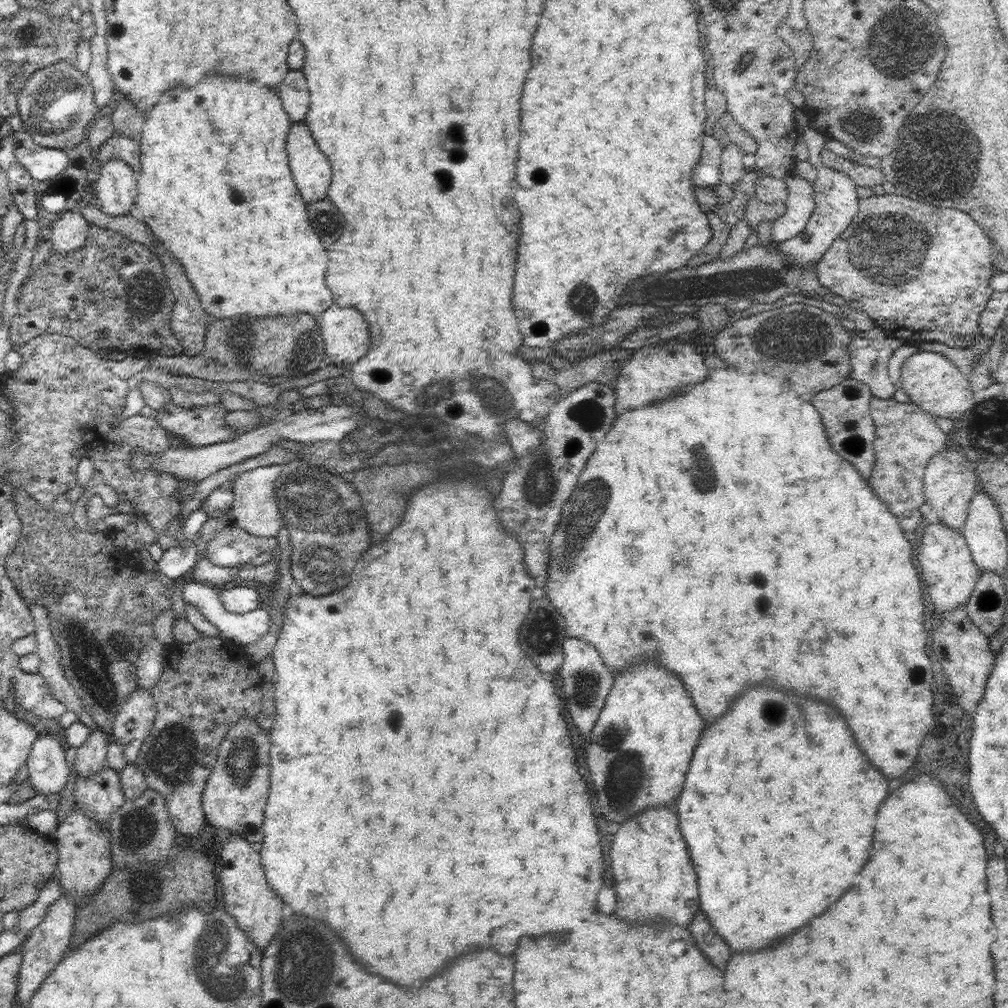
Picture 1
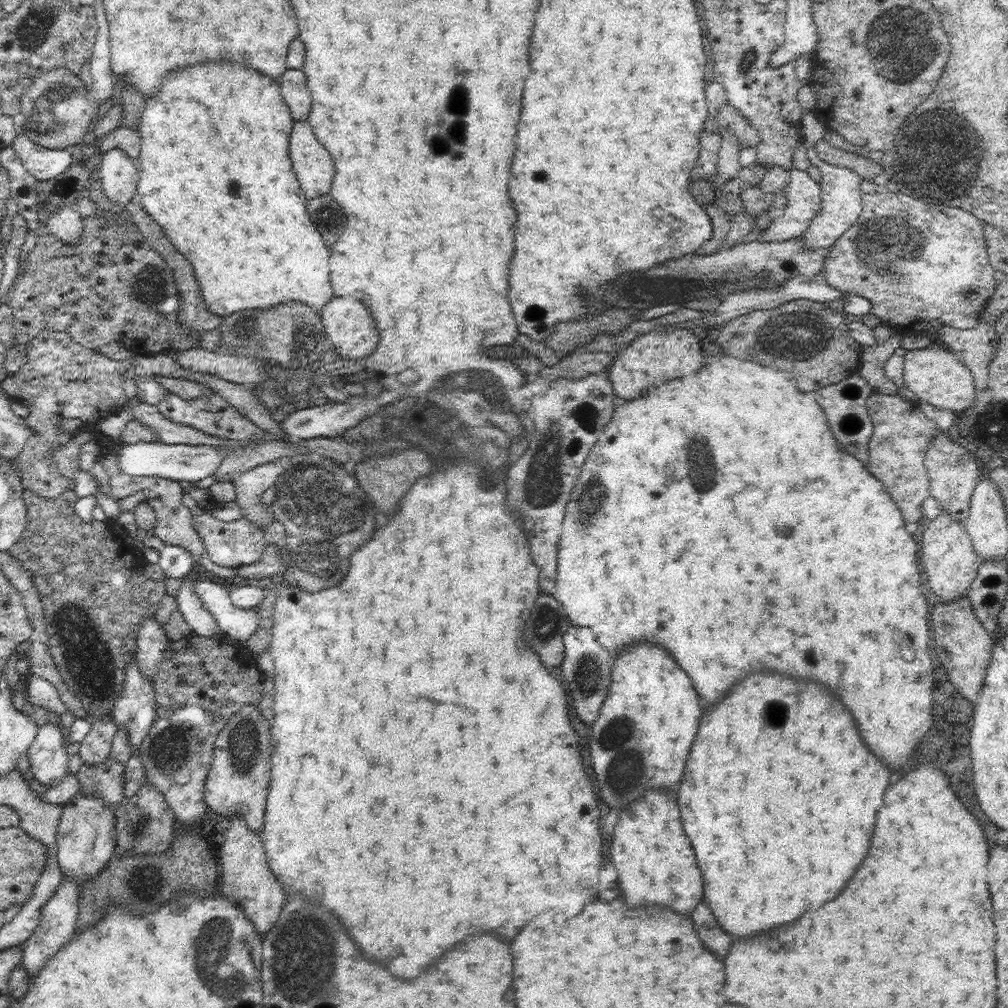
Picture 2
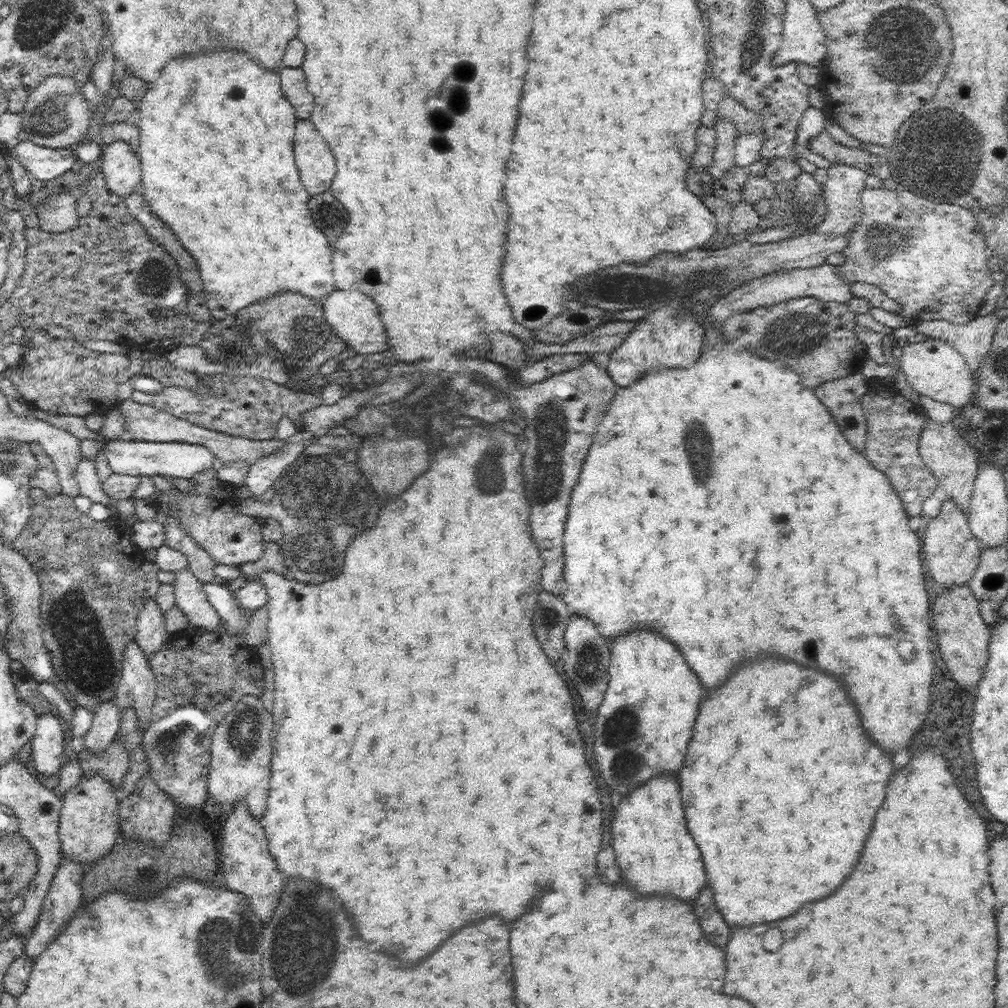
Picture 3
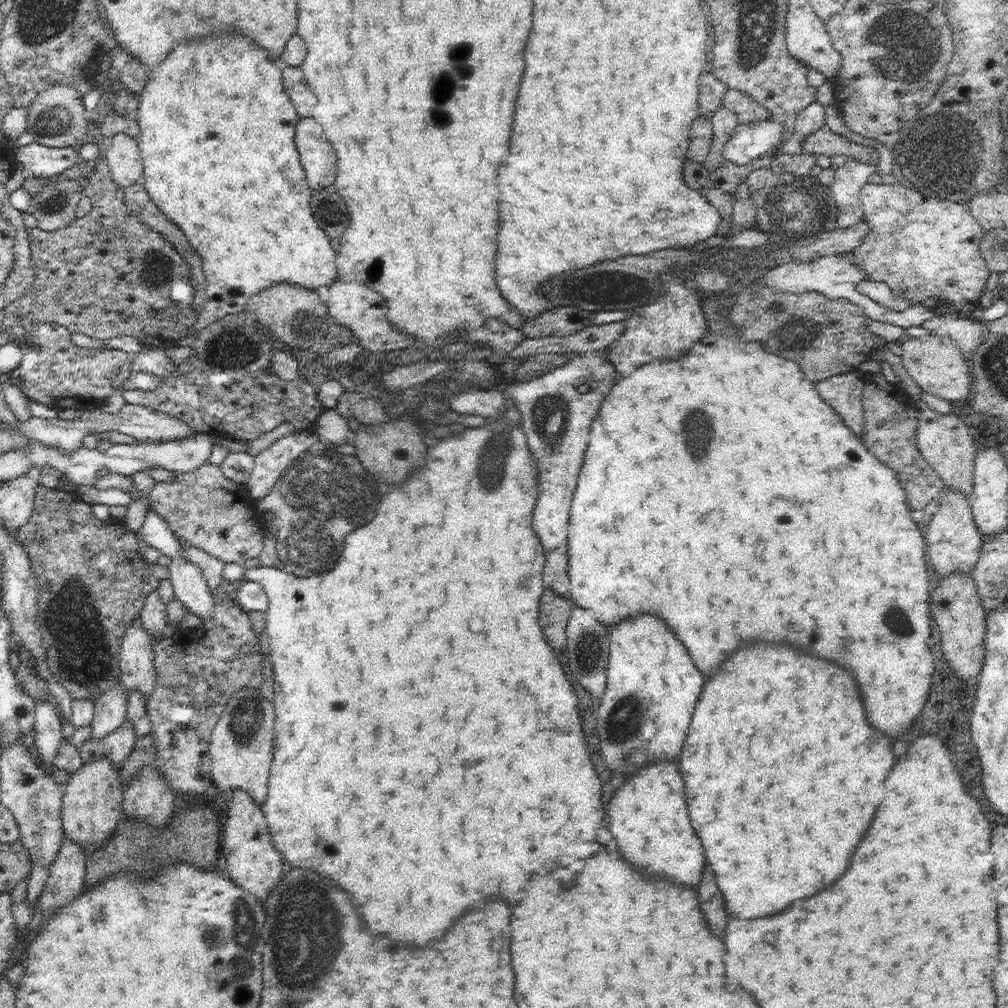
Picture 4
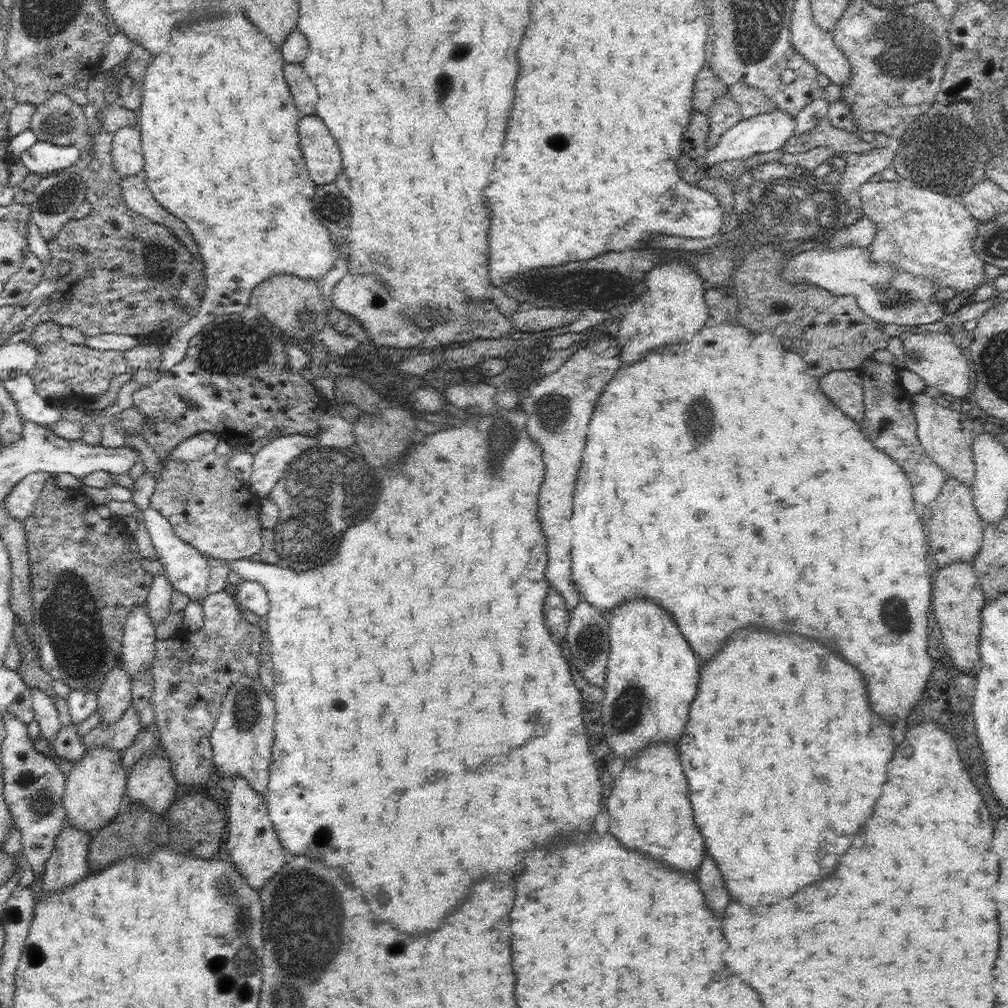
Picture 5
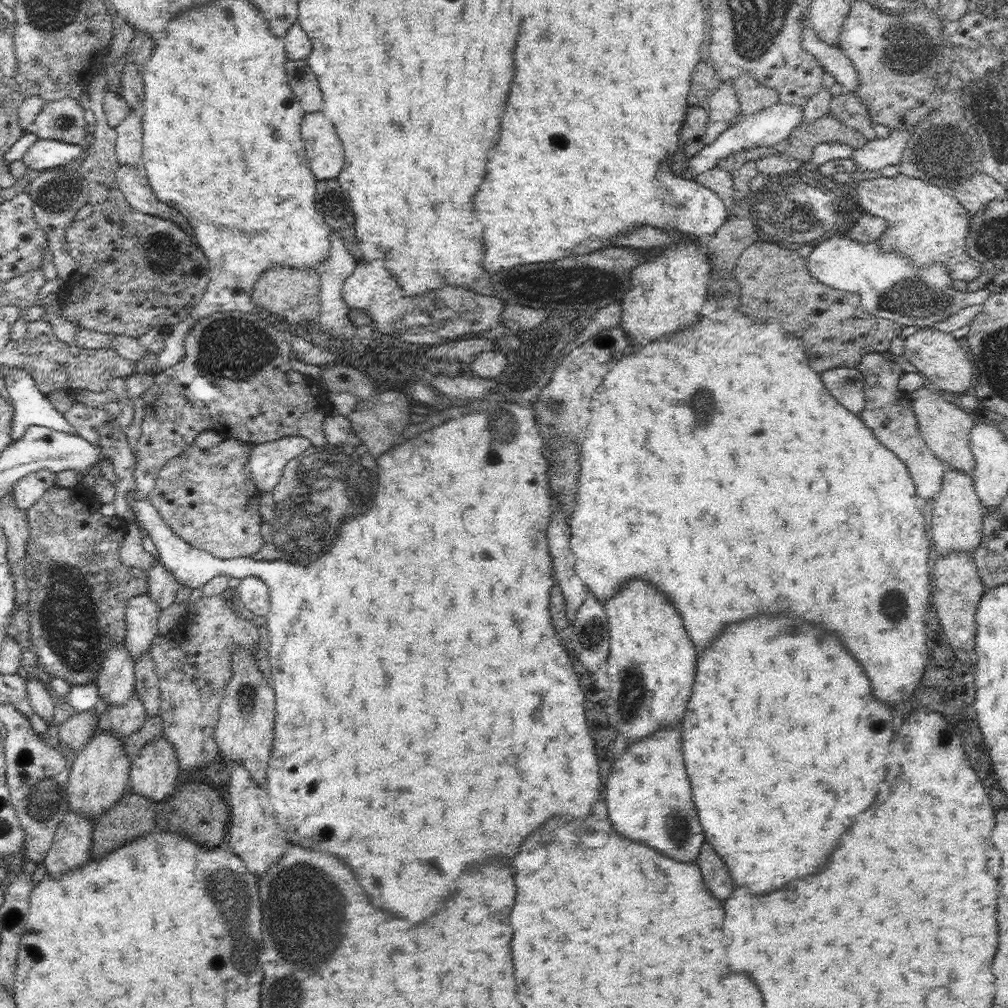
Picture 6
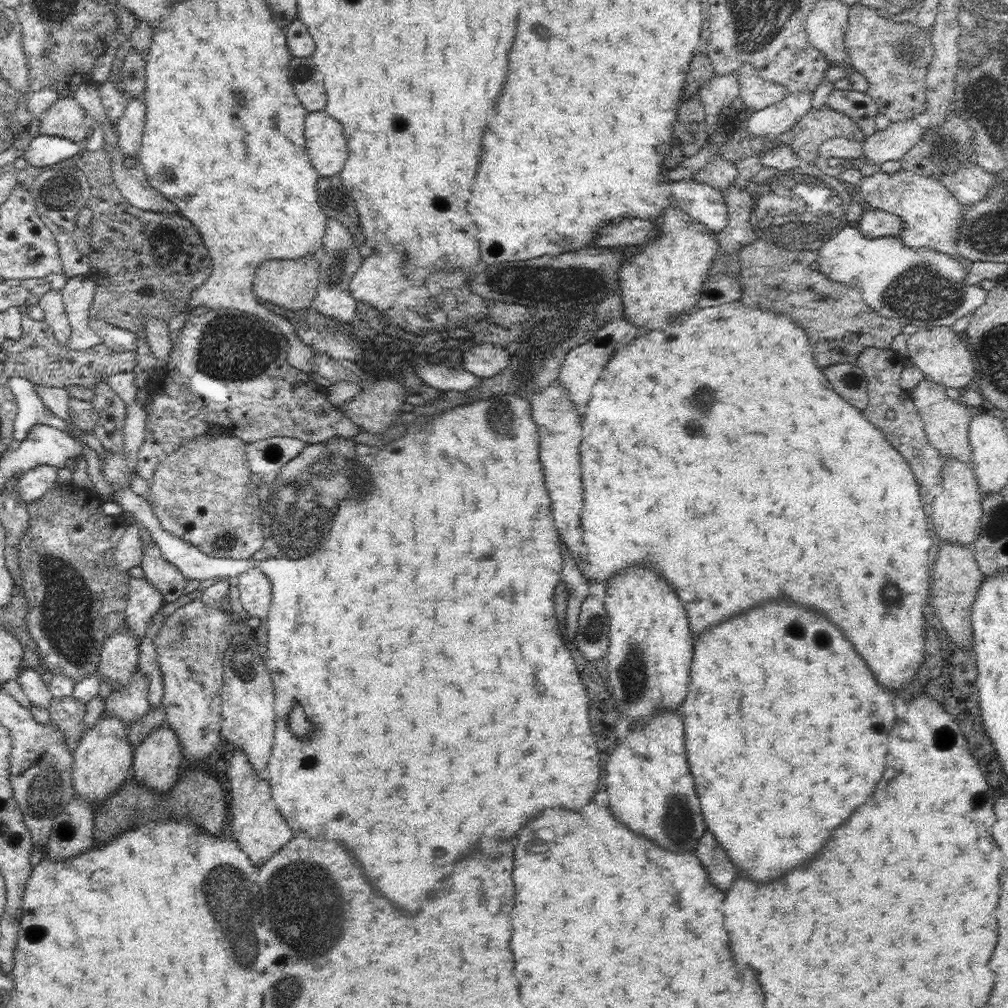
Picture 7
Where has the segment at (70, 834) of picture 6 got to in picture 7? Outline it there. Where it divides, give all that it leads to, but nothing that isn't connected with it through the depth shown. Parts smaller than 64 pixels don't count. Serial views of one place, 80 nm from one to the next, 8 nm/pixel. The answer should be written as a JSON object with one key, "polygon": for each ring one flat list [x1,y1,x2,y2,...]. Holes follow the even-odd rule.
{"polygon":[[75,795,68,806,54,819,45,847,50,860,66,860,88,852,96,845,93,833,96,808]]}

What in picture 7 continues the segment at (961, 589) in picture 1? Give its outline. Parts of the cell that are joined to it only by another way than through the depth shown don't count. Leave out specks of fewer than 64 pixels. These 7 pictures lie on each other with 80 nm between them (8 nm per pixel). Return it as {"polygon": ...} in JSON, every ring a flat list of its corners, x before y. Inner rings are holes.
{"polygon":[[946,457,942,469,942,492,933,500,933,525,935,534,943,542,956,542,962,546,972,546,980,534,983,513,983,491,979,487,973,468,966,463]]}

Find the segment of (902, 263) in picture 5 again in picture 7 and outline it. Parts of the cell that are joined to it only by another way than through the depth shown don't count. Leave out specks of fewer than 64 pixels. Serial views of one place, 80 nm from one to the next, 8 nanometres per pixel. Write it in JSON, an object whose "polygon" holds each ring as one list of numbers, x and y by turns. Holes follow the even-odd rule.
{"polygon":[[902,168,894,174,885,174,880,170,872,176,864,177,855,191,873,209,886,211,900,217,903,223,902,232,898,237,906,247,918,251,920,248,946,253,946,255,959,260,965,270,970,270,972,261,960,256,956,248,958,230,962,223,965,208,937,179,924,177,904,171]]}

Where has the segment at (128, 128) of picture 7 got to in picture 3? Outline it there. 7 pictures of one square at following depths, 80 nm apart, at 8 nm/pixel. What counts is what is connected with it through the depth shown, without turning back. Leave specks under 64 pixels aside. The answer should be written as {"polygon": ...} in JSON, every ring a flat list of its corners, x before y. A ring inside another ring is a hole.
{"polygon":[[115,140,104,148,102,167,106,185,112,194,128,197,141,182,141,162,138,153,130,148,125,141]]}

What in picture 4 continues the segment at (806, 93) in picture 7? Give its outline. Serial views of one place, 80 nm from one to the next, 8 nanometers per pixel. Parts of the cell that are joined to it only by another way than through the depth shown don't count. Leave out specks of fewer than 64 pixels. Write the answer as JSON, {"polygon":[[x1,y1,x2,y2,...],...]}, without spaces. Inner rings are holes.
{"polygon":[[771,117,748,124,737,124,726,143,725,158,745,165,754,158,773,153,782,141,783,126,781,122,771,120]]}

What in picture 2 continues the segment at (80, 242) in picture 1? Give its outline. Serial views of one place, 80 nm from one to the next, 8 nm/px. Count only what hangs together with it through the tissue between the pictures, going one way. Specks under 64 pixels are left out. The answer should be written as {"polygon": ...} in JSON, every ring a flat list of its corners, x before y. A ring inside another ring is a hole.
{"polygon":[[76,206,52,208,52,216,46,216,43,220,42,230,62,240,66,245,78,245,82,231,84,231,84,221]]}

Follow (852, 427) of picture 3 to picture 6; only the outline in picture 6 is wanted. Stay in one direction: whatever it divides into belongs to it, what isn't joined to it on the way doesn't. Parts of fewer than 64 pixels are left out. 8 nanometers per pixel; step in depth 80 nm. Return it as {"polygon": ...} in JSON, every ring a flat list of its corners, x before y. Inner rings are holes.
{"polygon":[[857,367,832,368,820,375,824,386,842,406,856,415,864,410,864,377]]}

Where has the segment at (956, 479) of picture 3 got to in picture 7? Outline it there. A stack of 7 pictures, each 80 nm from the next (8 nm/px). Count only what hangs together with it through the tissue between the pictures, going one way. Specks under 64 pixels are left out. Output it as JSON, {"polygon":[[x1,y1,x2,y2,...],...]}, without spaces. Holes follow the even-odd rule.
{"polygon":[[925,377,911,391,913,403,920,413,924,432,928,442,940,452,944,458,954,457,974,468,972,452,969,443,969,424,973,410,962,400,953,400,946,395,946,386,936,384]]}

